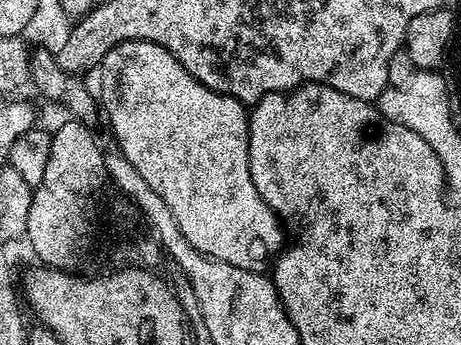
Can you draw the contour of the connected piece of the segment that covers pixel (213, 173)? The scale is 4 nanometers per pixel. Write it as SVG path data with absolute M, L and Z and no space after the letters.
M132 39L128 43L119 43L117 47L110 49L110 53L106 53L106 57L100 63L99 75L98 99L102 104L103 114L104 111L108 114L108 123L112 126L113 133L116 134L116 143L120 146L117 147L119 154L126 156L130 165L134 165L134 169L138 169L138 173L142 173L142 177L146 177L146 185L150 185L150 189L154 189L154 193L158 193L158 197L162 197L162 201L166 201L166 205L170 205L170 213L174 213L174 221L178 221L178 229L182 229L186 241L190 241L190 245L194 245L194 249L198 249L203 255L209 255L212 259L226 261L230 265L238 265L247 271L260 271L264 262L267 264L269 260L280 254L286 243L284 231L280 228L282 220L280 216L273 213L270 205L266 205L266 201L260 196L258 189L254 189L254 181L250 177L250 165L248 164L249 112L246 110L245 104L239 103L234 97L223 95L220 91L211 91L209 87L196 80L165 47L145 39Z

